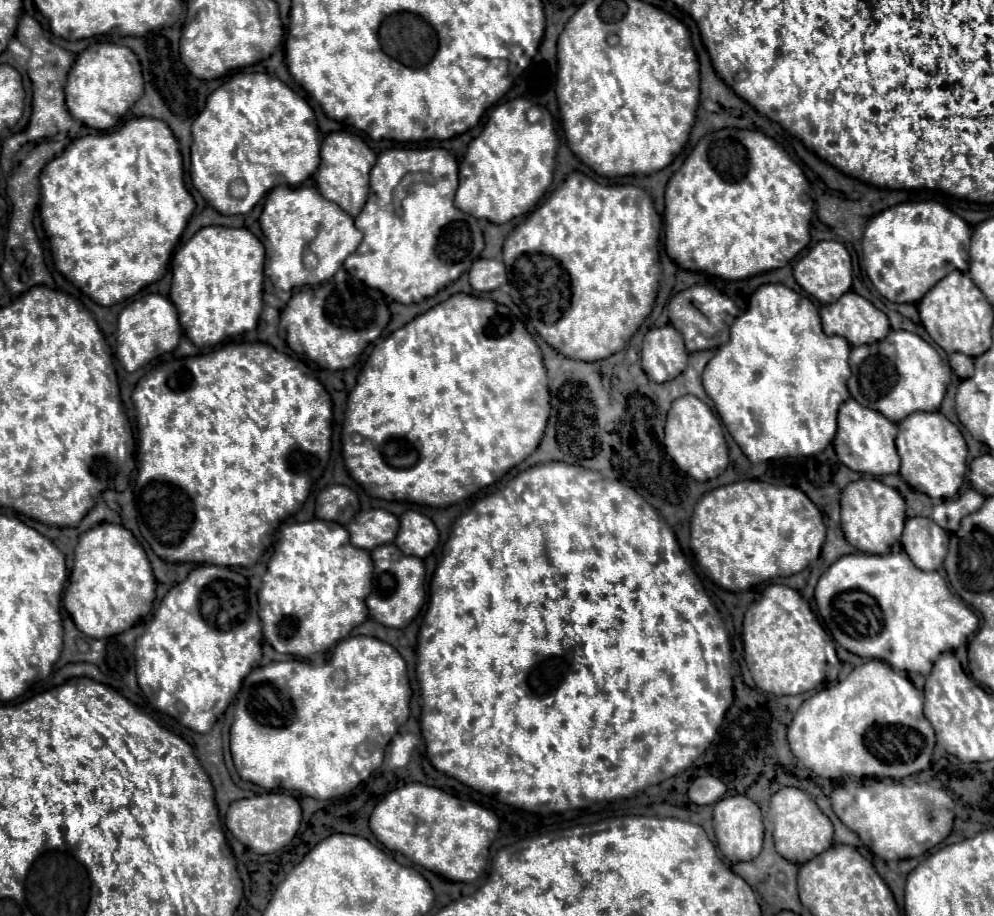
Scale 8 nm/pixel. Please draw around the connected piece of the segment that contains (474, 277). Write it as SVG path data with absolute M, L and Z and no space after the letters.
M479 258L469 270L469 282L479 292L491 292L507 282L507 270L501 260Z

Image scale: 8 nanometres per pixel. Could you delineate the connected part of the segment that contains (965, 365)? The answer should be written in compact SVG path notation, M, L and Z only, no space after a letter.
M951 354L949 364L959 378L971 378L973 376L973 358L963 356L963 354Z

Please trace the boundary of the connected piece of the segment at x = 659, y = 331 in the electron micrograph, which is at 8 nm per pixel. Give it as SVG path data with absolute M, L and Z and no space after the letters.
M671 326L651 328L641 346L641 366L649 380L667 382L687 368L687 350L681 334Z

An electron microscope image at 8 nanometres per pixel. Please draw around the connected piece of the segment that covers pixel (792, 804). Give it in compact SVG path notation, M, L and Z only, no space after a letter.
M781 788L771 796L771 810L769 816L773 820L773 838L777 852L795 864L803 864L815 858L819 852L825 852L833 846L833 824L831 820L819 810L815 800L811 800L799 788Z

